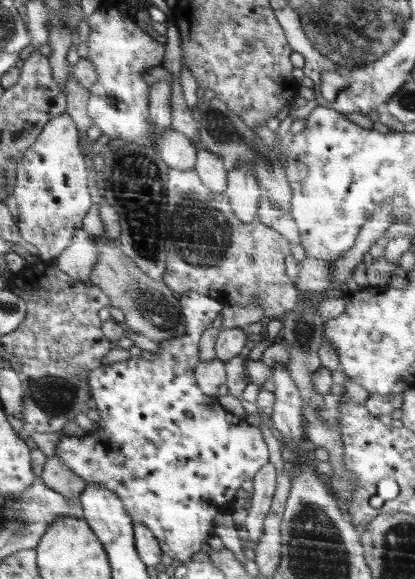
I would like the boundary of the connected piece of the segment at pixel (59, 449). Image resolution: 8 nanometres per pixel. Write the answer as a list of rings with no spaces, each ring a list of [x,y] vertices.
[[[186,292],[181,294],[181,298],[178,300],[180,303],[182,320],[185,321],[187,330],[181,337],[168,339],[167,342],[158,343],[164,350],[162,352],[152,352],[152,357],[156,357],[156,360],[148,360],[140,357],[131,357],[129,360],[118,360],[113,363],[104,364],[96,369],[93,369],[88,374],[88,381],[93,391],[93,407],[99,411],[100,420],[97,421],[96,430],[94,432],[88,432],[80,437],[64,435],[60,438],[60,442],[56,445],[56,453],[70,469],[73,469],[85,482],[88,484],[98,484],[100,487],[113,491],[125,505],[125,509],[129,513],[129,517],[134,524],[142,523],[150,529],[150,533],[156,537],[161,552],[164,555],[168,555],[172,559],[177,561],[188,562],[199,552],[201,552],[204,541],[210,537],[210,531],[214,529],[214,517],[224,509],[228,511],[228,505],[236,499],[236,491],[240,489],[240,485],[246,481],[246,479],[252,479],[258,472],[261,471],[260,467],[264,467],[264,463],[268,464],[268,447],[262,439],[262,433],[260,428],[254,427],[254,425],[246,423],[244,419],[240,419],[240,416],[232,415],[232,413],[226,413],[224,409],[212,409],[216,403],[206,403],[206,393],[201,389],[195,376],[194,369],[200,363],[200,341],[205,329],[210,325],[210,321],[214,321],[214,317],[221,313],[224,308],[222,302],[216,301],[213,297],[208,297],[206,294],[196,292]]]

